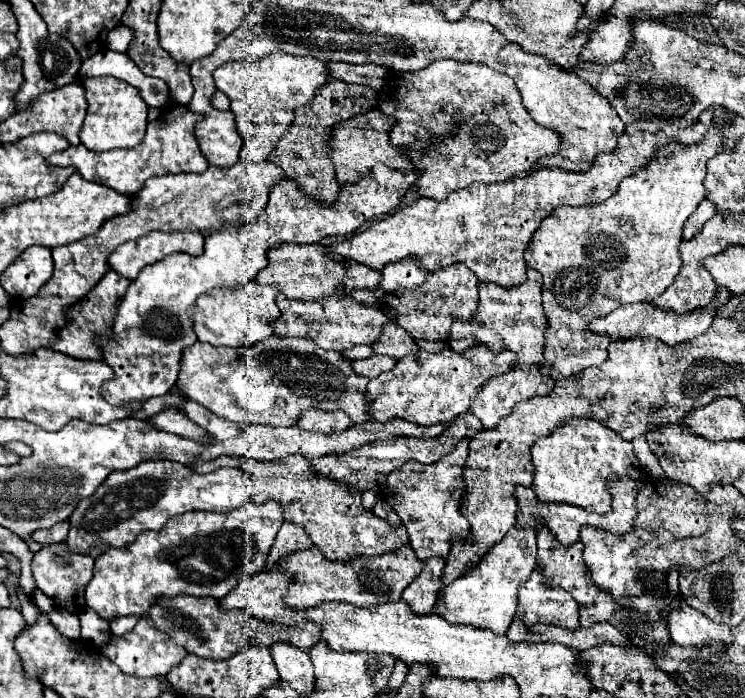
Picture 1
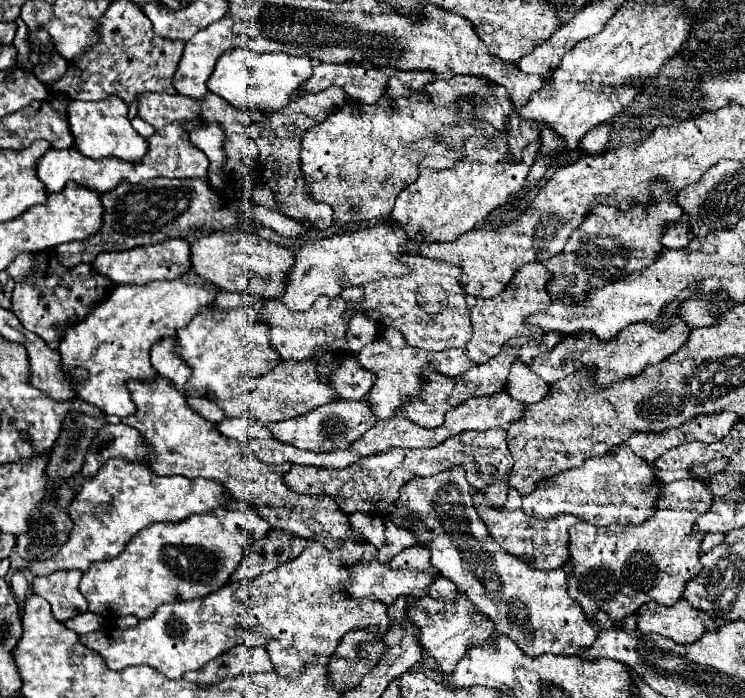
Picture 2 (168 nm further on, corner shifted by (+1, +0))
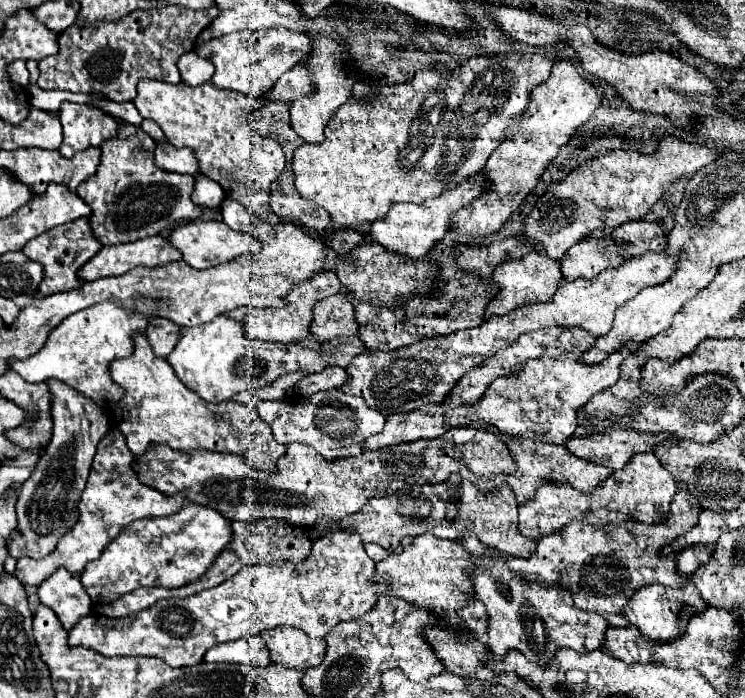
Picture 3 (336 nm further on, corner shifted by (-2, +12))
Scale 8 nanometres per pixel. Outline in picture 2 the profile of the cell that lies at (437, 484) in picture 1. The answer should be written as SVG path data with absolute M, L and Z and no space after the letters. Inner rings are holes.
M452 468L448 472L410 480L400 494L398 500L400 506L406 506L414 512L418 512L420 520L430 528L432 542L426 544L432 552L432 564L440 570L440 574L456 584L456 588L466 594L466 598L472 602L474 612L486 616L490 622L494 622L492 638L508 636L516 642L516 646L530 658L536 658L540 654L552 652L552 654L566 654L566 656L580 656L584 650L588 650L594 640L598 638L598 630L594 630L582 614L580 604L572 600L566 592L566 572L562 568L556 570L534 570L532 566L524 564L522 560L516 560L516 556L504 552L492 536L488 536L488 530L484 528L484 522L478 518L476 510L472 508L472 496L470 486L466 482L464 468Z

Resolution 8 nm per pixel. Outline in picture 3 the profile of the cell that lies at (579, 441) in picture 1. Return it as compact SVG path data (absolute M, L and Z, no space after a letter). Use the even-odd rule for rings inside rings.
M641 452L631 456L631 460L621 470L613 470L611 476L595 492L585 494L573 490L571 484L541 484L531 500L519 506L519 530L523 536L545 536L563 528L571 520L585 520L595 526L617 524L627 518L641 522L661 522L667 512L673 494L677 492L675 478L659 464L653 452Z

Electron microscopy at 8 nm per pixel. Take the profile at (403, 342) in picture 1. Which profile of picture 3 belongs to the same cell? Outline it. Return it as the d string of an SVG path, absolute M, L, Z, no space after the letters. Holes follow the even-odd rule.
M649 252L647 256L637 256L635 260L627 260L625 264L621 264L619 268L607 268L601 274L597 274L595 278L587 280L587 278L577 278L573 282L567 284L559 284L559 290L555 292L555 296L545 302L545 304L525 304L519 306L503 316L491 316L487 322L483 322L477 328L467 328L467 330L459 330L459 332L451 332L447 336L435 336L435 338L427 338L403 348L397 348L395 352L363 352L359 356L353 358L353 362L347 366L347 374L349 374L349 384L343 386L341 390L347 394L355 394L355 396L363 396L365 402L383 412L385 416L395 414L395 412L409 412L409 410L417 410L425 404L441 404L443 398L447 396L447 392L453 388L453 384L473 366L481 364L485 358L497 354L497 350L507 348L511 342L515 342L523 332L531 332L531 330L539 330L545 326L581 326L587 332L591 332L593 336L603 336L611 330L611 322L615 316L615 310L619 306L623 306L627 300L631 300L637 292L641 292L643 288L649 286L657 286L663 284L665 280L669 280L675 274L675 262L679 262L679 256L667 256L663 252Z

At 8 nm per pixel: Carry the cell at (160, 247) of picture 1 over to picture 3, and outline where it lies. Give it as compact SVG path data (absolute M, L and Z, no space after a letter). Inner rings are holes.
M151 236L143 240L135 240L131 244L103 246L99 254L95 254L81 270L79 276L87 282L127 274L135 266L155 268L159 264L181 260L181 252L163 236Z

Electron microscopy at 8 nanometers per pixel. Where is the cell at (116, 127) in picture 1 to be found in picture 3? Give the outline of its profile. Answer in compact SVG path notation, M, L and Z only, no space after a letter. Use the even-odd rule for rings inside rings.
M119 120L119 136L101 144L103 156L97 174L77 188L79 196L93 210L89 224L93 228L93 236L103 246L157 236L173 230L173 226L197 220L203 214L203 206L191 200L195 178L157 168L153 164L153 148L155 140L143 128Z

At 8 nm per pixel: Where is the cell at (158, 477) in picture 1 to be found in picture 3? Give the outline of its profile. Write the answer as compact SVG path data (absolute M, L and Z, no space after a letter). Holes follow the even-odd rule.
M109 428L97 446L97 454L91 464L91 474L79 502L77 524L63 536L63 540L59 540L57 548L49 556L41 560L31 560L29 556L19 558L15 576L25 586L39 586L61 566L67 568L71 574L79 576L85 564L95 560L127 524L139 518L175 514L185 504L187 500L183 500L183 496L175 496L175 500L171 500L171 496L163 496L163 492L155 492L155 488L139 484L139 480L135 480L135 456L129 452L123 432L119 432L119 428Z

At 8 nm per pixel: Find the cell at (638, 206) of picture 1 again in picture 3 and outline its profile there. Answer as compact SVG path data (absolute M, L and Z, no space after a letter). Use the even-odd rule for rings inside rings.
M603 228L599 238L583 236L565 252L561 258L565 280L591 278L607 268L615 268L625 262L623 256L615 256L615 248L607 248L607 232L611 232L611 228Z

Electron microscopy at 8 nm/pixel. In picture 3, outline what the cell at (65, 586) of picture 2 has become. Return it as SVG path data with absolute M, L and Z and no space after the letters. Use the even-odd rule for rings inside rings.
M59 568L51 578L43 580L37 594L39 600L57 614L65 630L71 630L79 618L91 614L91 598L87 596L81 580L71 576L65 568Z

